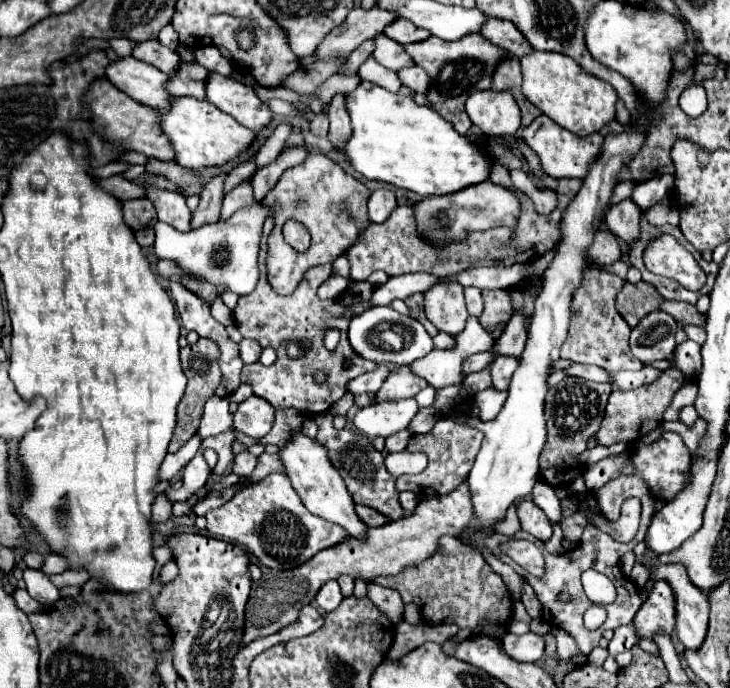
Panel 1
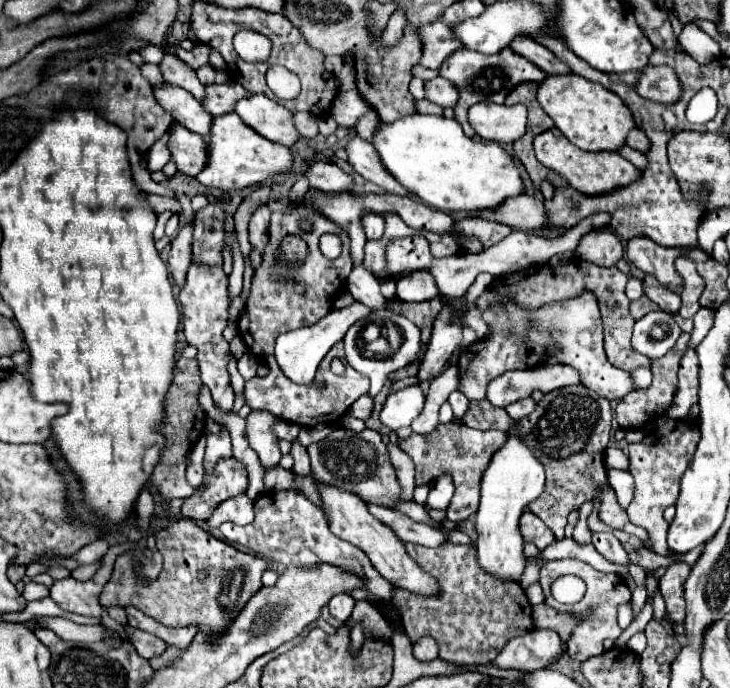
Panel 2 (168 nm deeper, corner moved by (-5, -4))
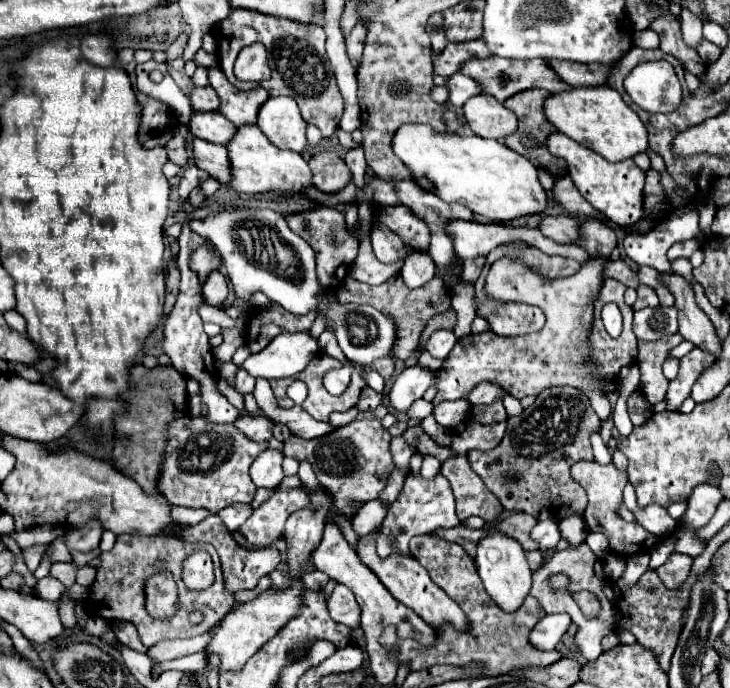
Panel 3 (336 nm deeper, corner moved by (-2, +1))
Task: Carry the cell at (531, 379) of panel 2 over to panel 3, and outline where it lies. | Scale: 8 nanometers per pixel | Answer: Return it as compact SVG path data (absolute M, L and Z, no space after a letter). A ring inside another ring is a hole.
M482 382L472 390L472 394L466 398L470 404L490 404L496 398L504 398L506 390L500 390L500 386L492 386L492 382Z

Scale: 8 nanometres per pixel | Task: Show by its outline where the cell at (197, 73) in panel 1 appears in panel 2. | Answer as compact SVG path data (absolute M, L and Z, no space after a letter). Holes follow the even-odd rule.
M225 83L225 85L207 85L207 97L203 101L203 107L213 115L221 117L235 111L235 103L243 97L251 97L249 91L245 91L239 83Z

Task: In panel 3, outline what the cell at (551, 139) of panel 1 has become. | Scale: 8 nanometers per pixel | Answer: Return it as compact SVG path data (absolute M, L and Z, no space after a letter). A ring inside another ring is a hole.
M554 132L548 136L546 142L552 156L564 158L568 162L570 178L574 180L580 194L602 214L606 214L608 220L616 224L632 224L638 222L642 216L642 188L644 188L644 172L634 164L634 160L622 160L622 162L606 162L602 156L592 152L590 148L584 148L582 144L570 140L562 132Z

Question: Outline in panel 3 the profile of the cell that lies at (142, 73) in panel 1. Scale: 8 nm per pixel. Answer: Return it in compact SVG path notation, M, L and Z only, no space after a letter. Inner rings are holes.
M192 112L188 128L194 136L214 144L228 144L236 132L236 126L220 112Z

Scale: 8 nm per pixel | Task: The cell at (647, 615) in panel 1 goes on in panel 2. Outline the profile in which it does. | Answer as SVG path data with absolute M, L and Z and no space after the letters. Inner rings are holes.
M673 563L667 567L665 575L659 581L659 589L665 599L669 619L673 623L683 623L683 607L685 607L683 583L687 581L689 571L691 571L691 567L687 563Z

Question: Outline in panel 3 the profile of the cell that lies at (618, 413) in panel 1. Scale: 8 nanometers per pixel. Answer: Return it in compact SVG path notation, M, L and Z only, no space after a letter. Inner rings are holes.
M680 334L662 338L658 342L638 342L638 366L642 372L640 392L654 406L664 400L668 390L668 380L662 374L662 362L668 358L668 350L682 342Z

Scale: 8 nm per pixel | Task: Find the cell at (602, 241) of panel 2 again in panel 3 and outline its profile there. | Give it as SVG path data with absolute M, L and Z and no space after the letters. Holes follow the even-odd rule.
M588 218L580 224L576 244L590 252L592 260L584 262L582 268L570 278L544 280L534 274L520 258L500 258L492 264L486 278L486 296L496 302L524 302L540 306L546 314L546 324L540 332L512 338L498 338L494 332L470 334L456 342L452 352L444 362L444 370L440 374L438 394L432 400L440 404L444 400L466 398L480 382L490 380L506 388L512 396L524 398L528 394L540 394L550 386L574 386L580 388L594 408L594 412L606 420L612 412L606 394L606 380L596 376L596 362L592 362L592 346L590 332L594 322L594 300L604 282L604 266L610 260L612 250L616 248L614 230L602 220Z

